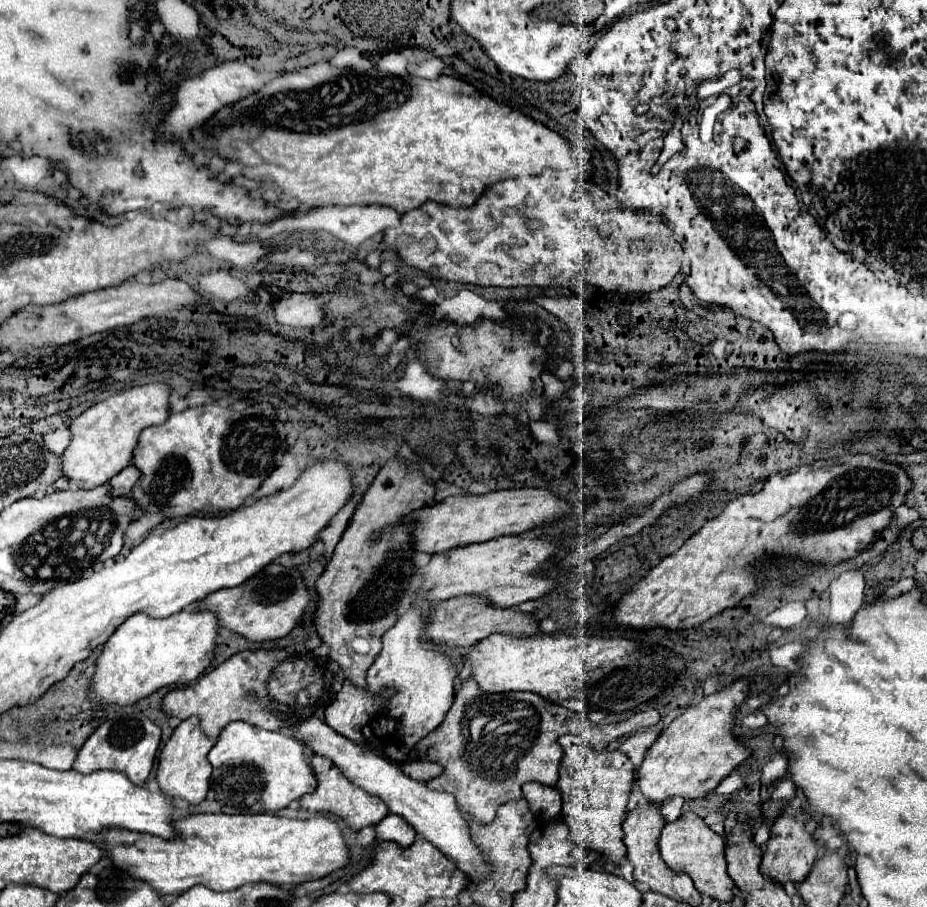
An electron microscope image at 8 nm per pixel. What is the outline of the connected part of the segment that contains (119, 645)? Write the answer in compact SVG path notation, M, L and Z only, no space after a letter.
M193 609L193 611L181 611L165 619L155 619L145 613L129 617L119 629L109 637L105 643L105 649L101 657L97 659L97 669L93 675L93 699L103 703L117 703L117 705L131 705L159 687L173 685L173 683L189 683L199 679L211 665L217 649L217 637L219 637L219 619L213 611L207 609Z

